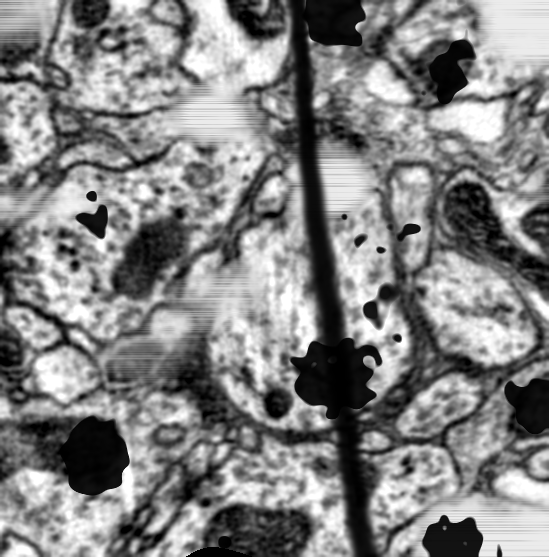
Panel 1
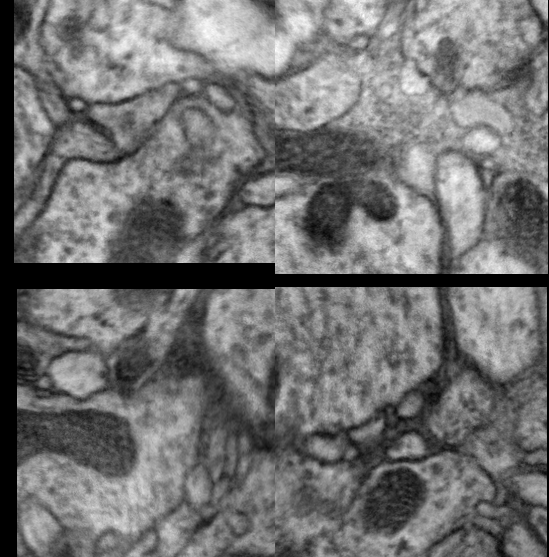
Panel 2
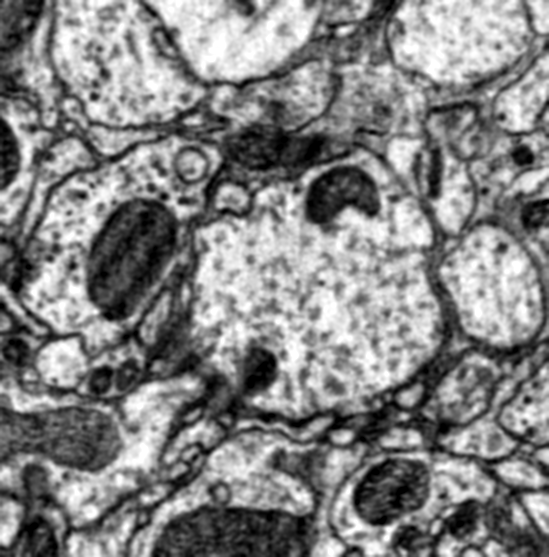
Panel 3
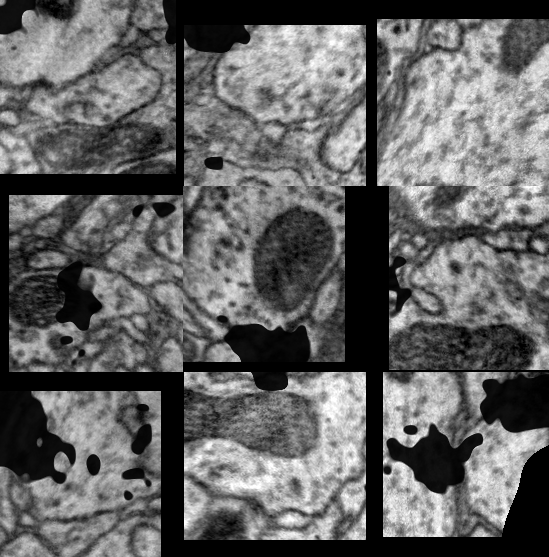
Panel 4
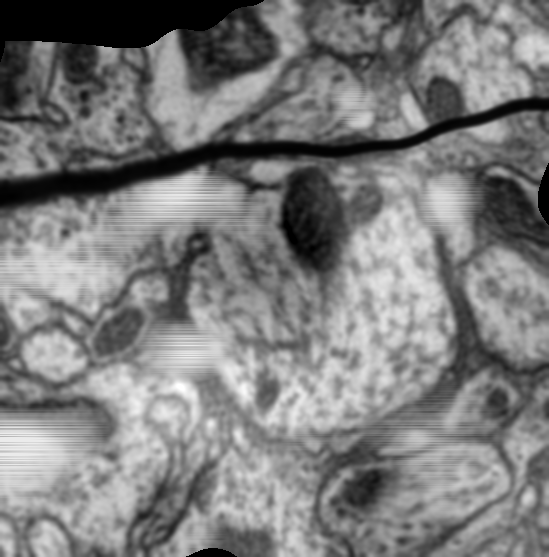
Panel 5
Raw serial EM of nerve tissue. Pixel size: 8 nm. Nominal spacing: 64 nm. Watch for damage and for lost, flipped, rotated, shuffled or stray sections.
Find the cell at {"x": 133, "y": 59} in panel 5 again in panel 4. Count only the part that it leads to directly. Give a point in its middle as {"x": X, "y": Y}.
{"x": 132, "y": 416}

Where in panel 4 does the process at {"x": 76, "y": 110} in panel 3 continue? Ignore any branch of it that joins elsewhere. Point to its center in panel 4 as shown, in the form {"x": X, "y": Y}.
{"x": 20, "y": 496}

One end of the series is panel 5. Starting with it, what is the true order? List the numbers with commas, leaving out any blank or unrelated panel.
5, 1, 2, 4, 3

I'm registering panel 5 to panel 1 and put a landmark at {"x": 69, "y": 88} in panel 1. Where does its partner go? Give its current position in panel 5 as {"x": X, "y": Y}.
{"x": 70, "y": 130}

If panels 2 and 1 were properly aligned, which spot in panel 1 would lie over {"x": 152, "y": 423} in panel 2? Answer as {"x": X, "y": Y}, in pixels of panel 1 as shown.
{"x": 146, "y": 416}

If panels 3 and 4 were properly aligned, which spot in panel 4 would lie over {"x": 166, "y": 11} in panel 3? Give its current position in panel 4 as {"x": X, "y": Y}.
{"x": 147, "y": 398}

